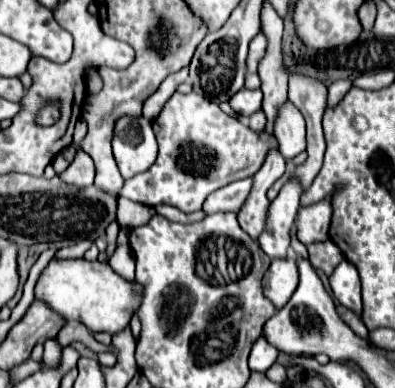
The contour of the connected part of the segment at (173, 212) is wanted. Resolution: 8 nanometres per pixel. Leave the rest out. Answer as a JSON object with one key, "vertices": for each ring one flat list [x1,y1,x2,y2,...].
{"vertices":[[162,204,155,207,157,214,170,219,170,221,179,220,183,223,192,223,201,221,205,217,205,213,203,210,196,211,191,214,184,214,181,210,174,206]]}

